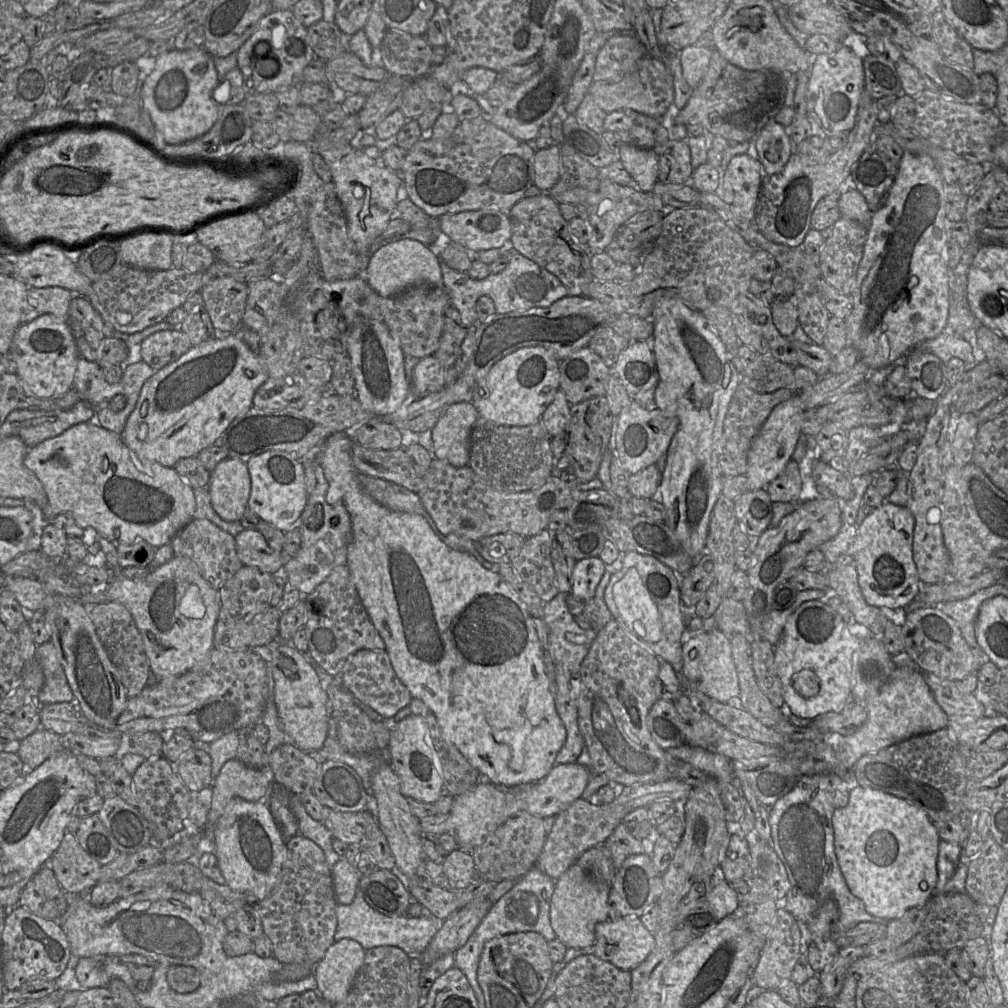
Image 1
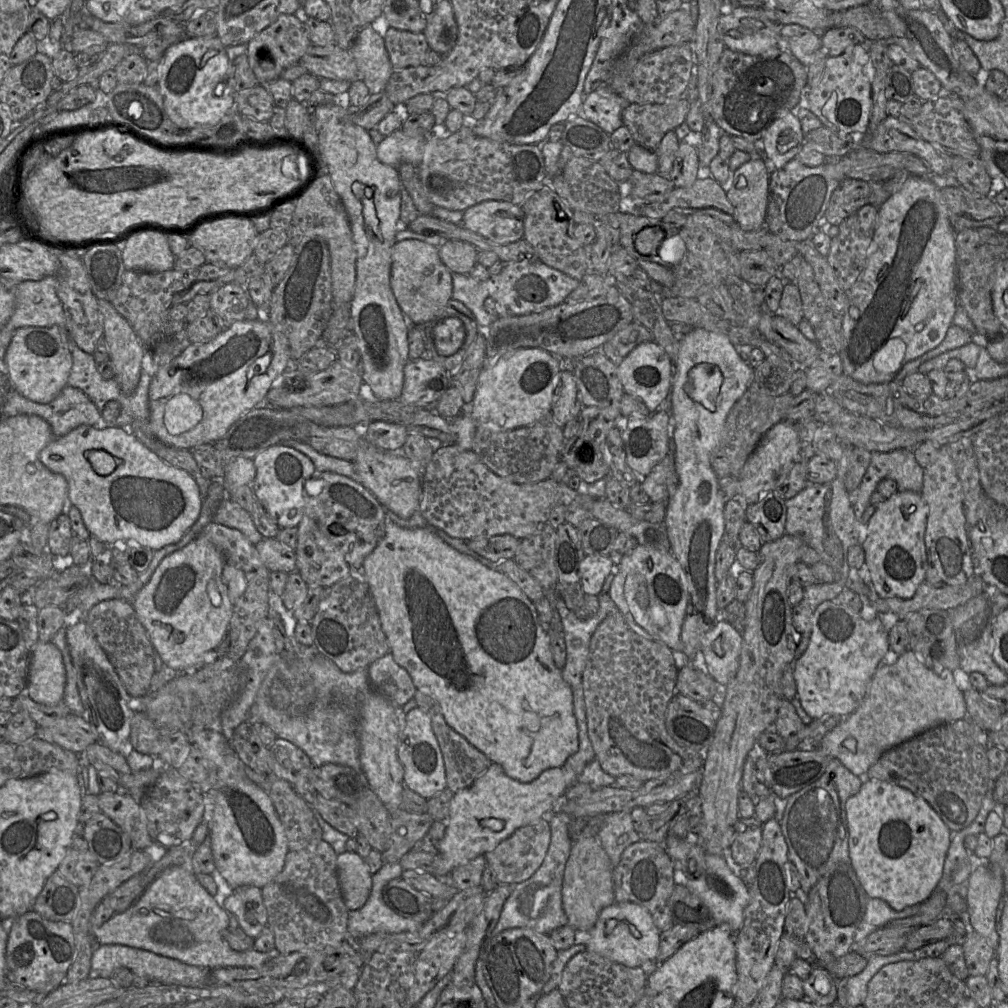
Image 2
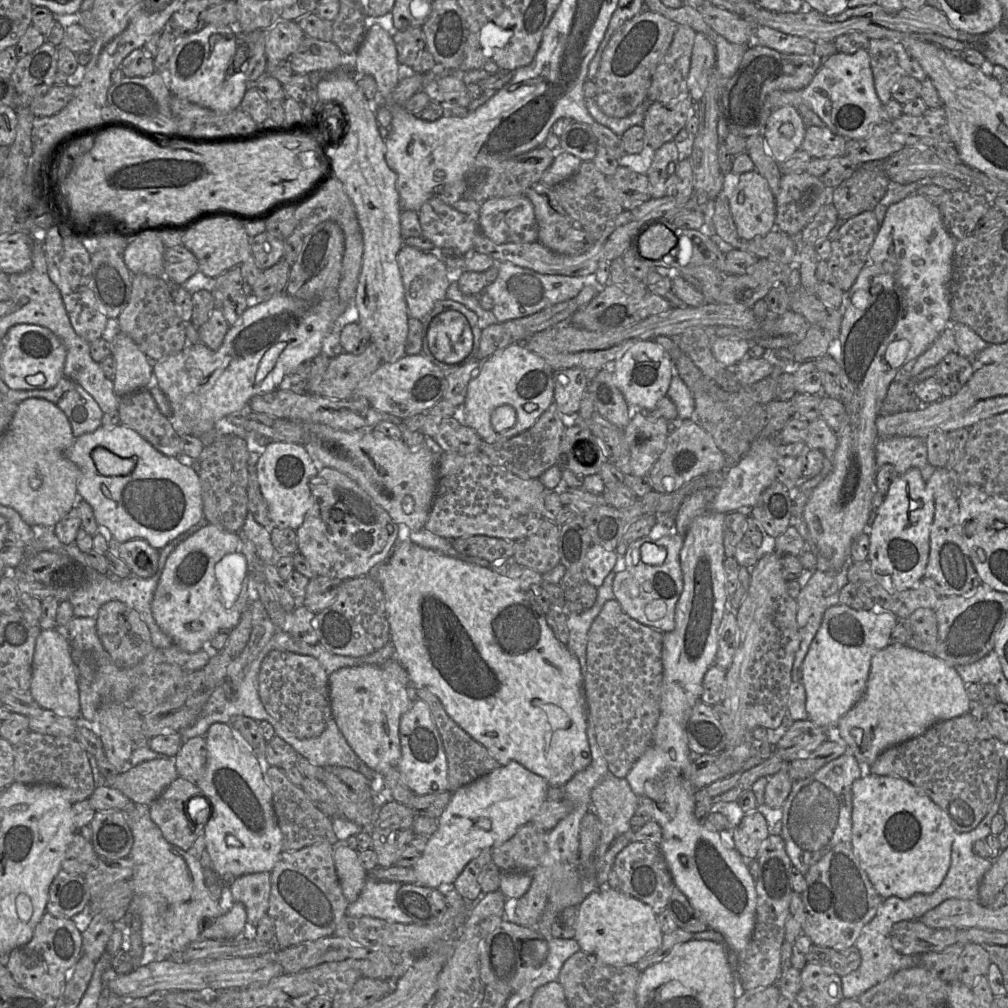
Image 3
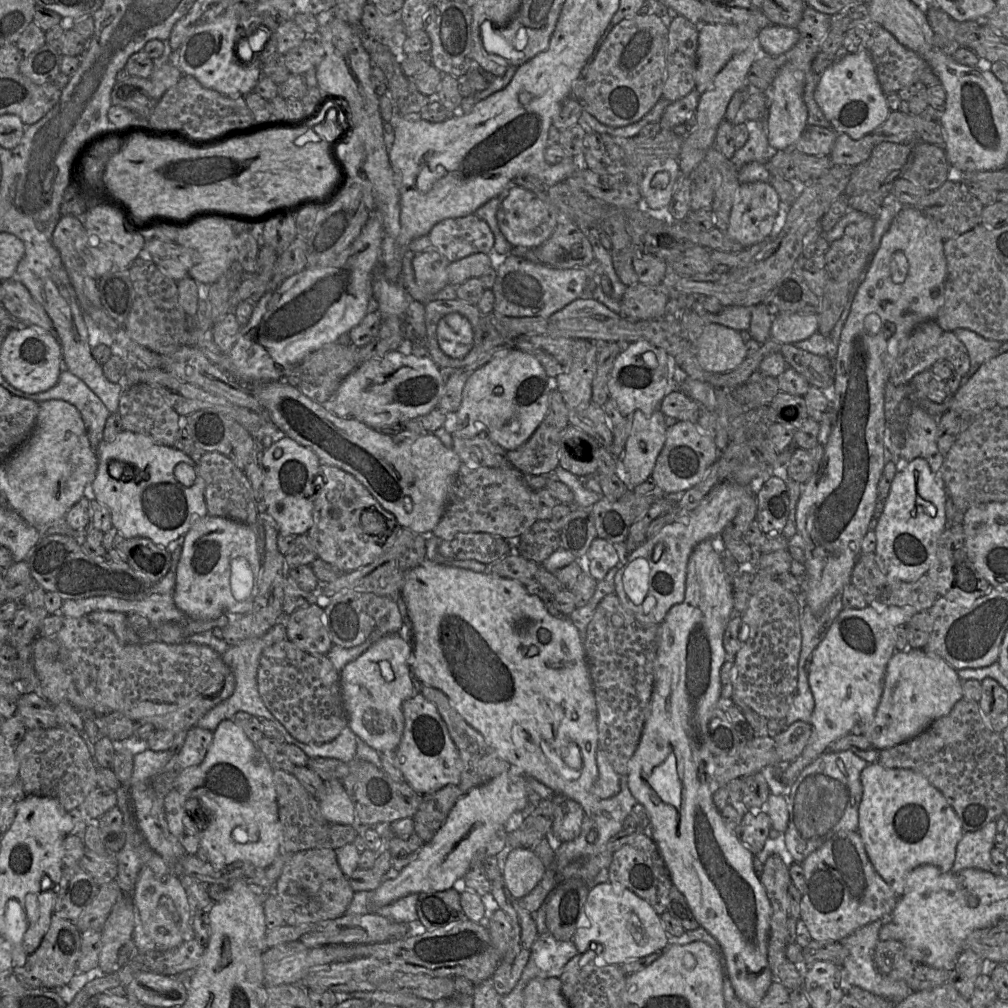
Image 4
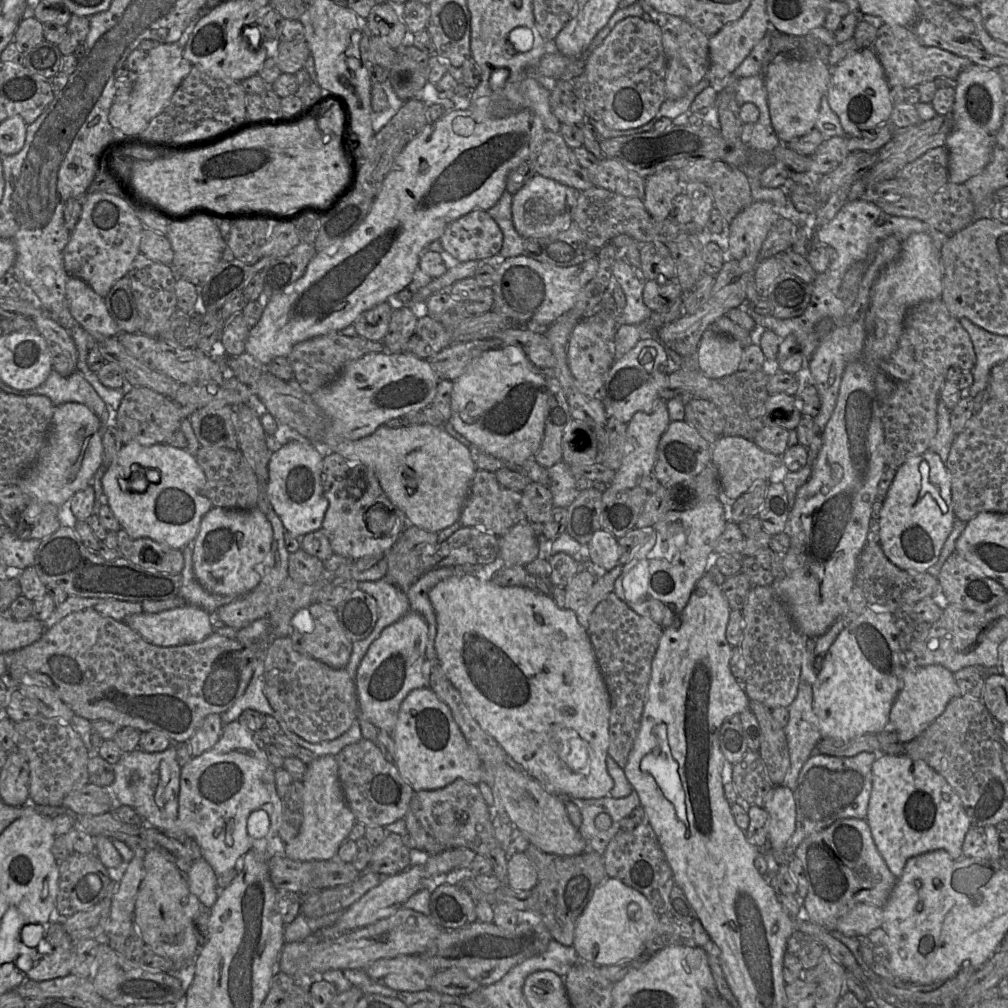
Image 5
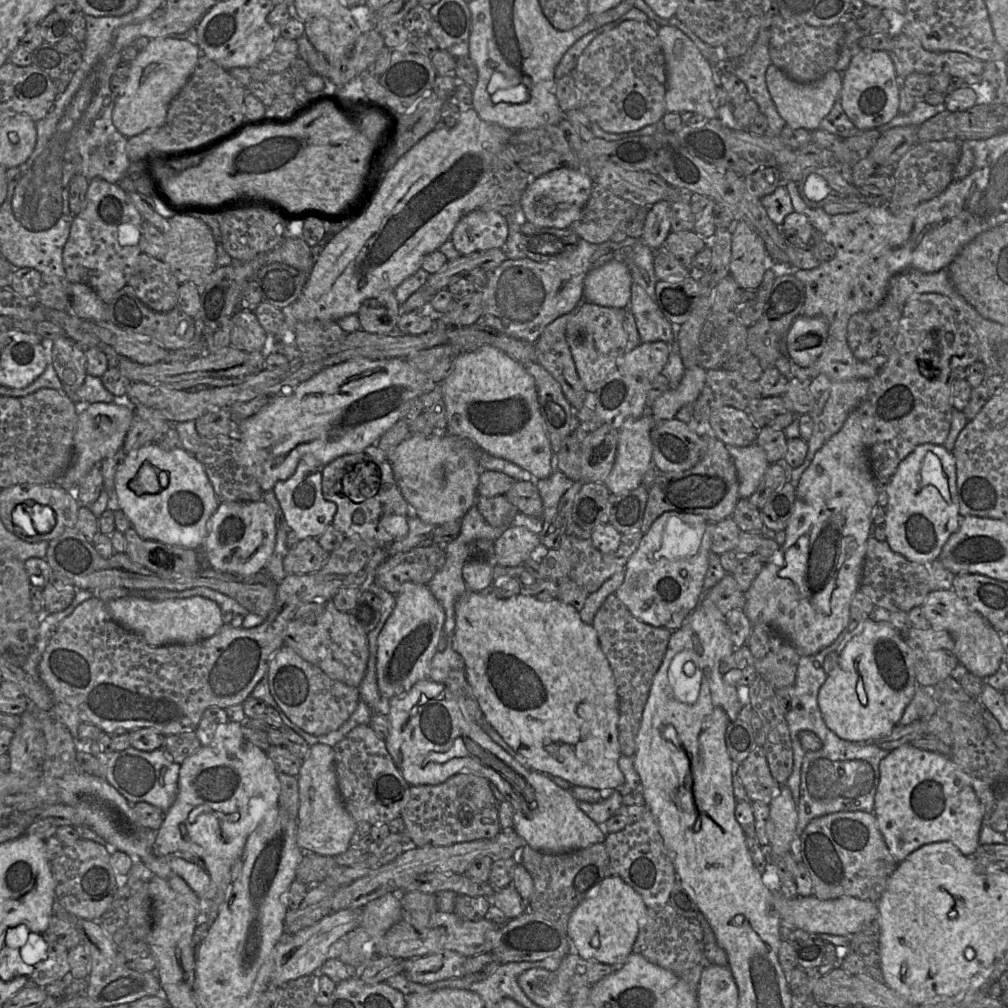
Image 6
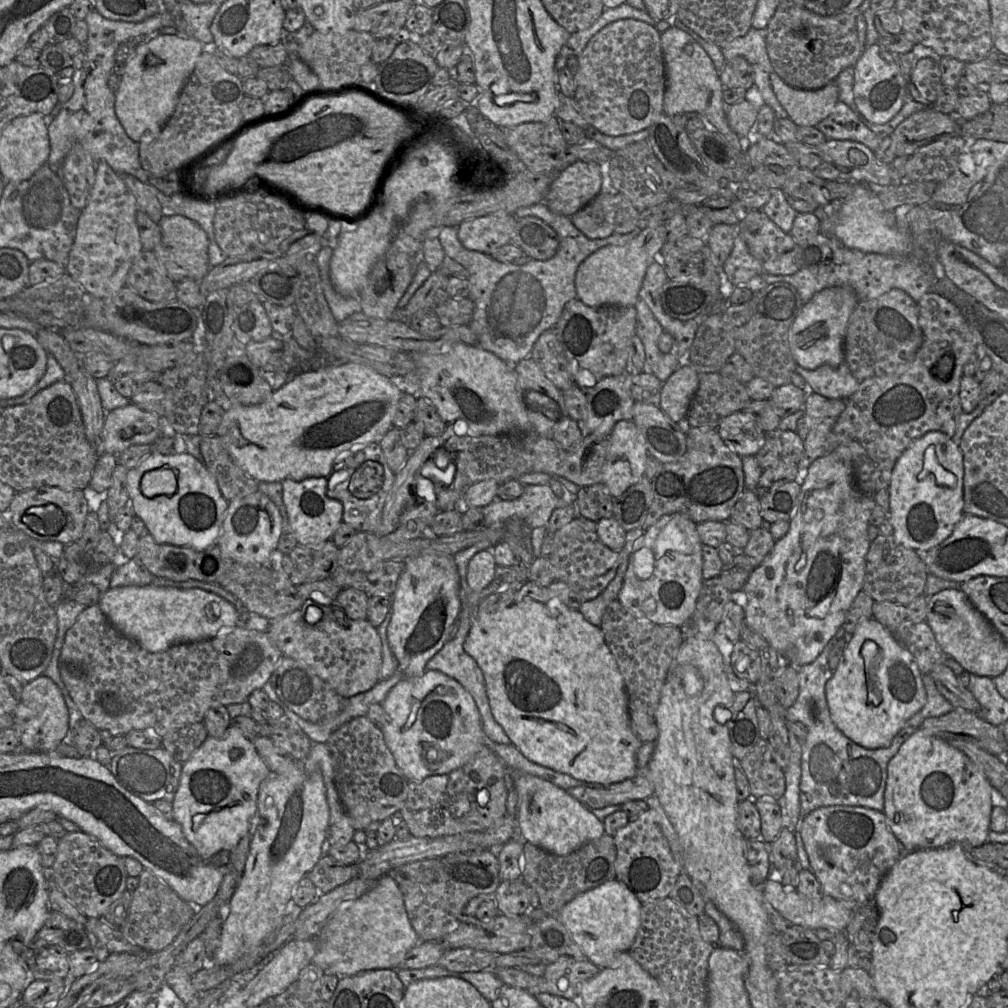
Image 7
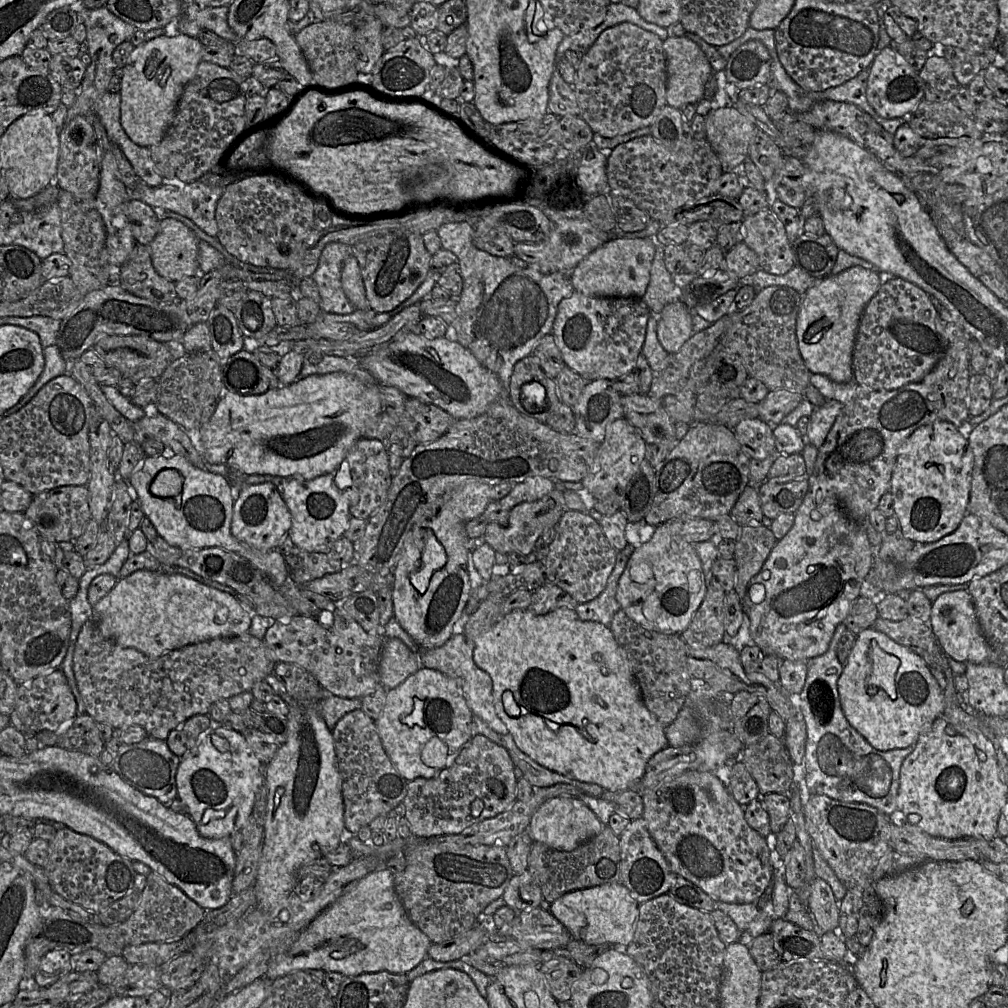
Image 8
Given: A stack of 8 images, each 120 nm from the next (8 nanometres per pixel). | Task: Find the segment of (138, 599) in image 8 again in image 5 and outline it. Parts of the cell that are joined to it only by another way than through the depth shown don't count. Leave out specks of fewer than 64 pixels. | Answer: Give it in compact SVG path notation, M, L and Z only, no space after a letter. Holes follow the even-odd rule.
M185 605L160 613L139 613L129 616L125 623L150 644L160 647L181 646L200 642L214 632L211 615L203 608Z

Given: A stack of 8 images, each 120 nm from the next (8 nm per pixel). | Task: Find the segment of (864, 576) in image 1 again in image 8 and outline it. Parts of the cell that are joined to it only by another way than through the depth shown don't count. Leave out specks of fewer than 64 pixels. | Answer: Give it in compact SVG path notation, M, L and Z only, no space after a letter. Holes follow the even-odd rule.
M935 421L917 428L900 446L890 492L903 535L915 543L932 543L954 532L967 513L973 450L952 423Z

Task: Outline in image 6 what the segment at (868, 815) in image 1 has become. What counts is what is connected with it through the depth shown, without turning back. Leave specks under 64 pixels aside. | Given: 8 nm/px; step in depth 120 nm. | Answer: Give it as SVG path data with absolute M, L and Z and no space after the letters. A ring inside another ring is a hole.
M907 743L889 752L879 771L874 815L897 863L924 845L943 841L952 842L965 856L974 854L980 845L984 807L969 777L949 757Z

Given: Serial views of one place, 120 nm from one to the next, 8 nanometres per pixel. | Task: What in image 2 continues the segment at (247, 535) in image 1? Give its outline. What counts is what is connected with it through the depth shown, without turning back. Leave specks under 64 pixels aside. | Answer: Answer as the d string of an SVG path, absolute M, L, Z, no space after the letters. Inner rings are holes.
M263 538L255 548L260 559L270 571L283 571L291 574L297 571L295 550L287 548L275 538Z

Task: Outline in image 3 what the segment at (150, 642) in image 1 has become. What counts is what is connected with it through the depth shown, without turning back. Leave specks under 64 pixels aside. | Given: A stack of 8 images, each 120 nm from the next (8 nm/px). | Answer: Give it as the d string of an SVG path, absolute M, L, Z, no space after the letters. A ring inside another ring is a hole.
M207 523L168 556L153 596L152 614L160 629L182 651L198 652L206 648L216 634L231 631L237 626L242 611L250 603L247 561L241 550L239 533Z

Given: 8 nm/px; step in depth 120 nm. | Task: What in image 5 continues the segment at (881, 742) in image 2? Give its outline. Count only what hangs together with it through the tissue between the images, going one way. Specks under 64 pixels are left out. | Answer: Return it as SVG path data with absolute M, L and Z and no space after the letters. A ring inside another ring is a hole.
M941 665L904 669L902 687L891 707L889 725L895 730L898 739L907 744L929 727L945 711L951 700L959 696L960 689L954 674Z

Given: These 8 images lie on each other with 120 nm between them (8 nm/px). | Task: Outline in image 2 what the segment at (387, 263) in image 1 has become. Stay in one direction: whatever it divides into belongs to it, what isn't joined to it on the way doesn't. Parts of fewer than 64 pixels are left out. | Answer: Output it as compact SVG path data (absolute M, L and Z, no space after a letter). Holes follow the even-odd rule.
M416 239L395 242L391 258L390 285L395 299L414 326L424 326L452 298L452 272L442 262L437 247Z

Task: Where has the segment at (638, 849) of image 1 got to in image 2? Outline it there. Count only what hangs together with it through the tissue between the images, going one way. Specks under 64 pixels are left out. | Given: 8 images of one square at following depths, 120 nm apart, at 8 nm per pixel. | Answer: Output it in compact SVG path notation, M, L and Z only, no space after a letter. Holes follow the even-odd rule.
M631 811L614 812L602 816L598 838L614 869L620 863L626 848L636 842L647 841L635 831Z

